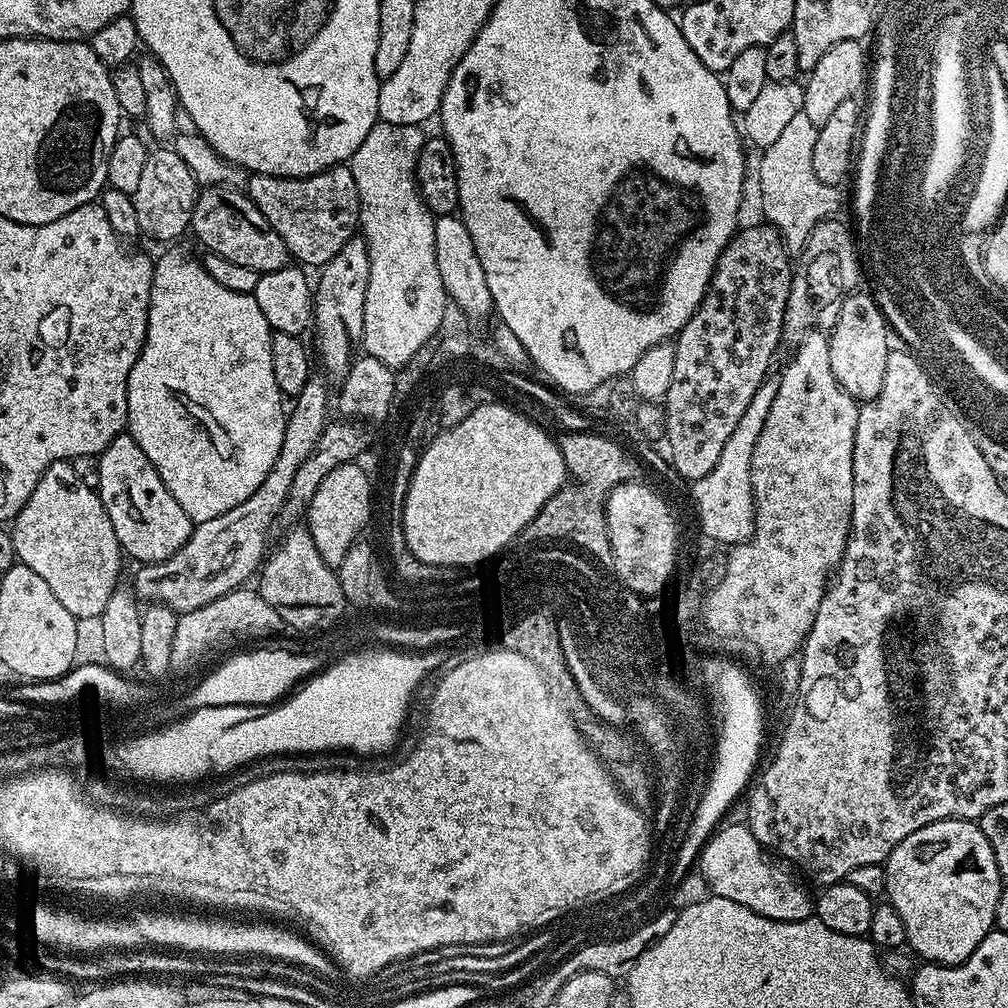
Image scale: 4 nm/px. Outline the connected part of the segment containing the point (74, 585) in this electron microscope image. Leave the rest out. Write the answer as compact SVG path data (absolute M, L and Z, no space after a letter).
M54 462L38 478L34 494L11 521L15 559L46 581L46 586L77 620L94 618L106 610L110 594L121 583L120 543L110 526L99 491L76 473L75 463Z

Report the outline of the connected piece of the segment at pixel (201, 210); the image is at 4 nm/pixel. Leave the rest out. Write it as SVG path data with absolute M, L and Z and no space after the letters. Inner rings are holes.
M227 186L201 187L197 194L196 205L193 206L190 232L205 244L208 252L218 254L229 262L238 262L238 266L247 266L249 270L263 274L270 270L282 270L289 267L290 257L286 250L286 242L282 242L282 238L274 234L270 222L262 218L262 210L258 210L258 206L254 206L254 202L241 189Z

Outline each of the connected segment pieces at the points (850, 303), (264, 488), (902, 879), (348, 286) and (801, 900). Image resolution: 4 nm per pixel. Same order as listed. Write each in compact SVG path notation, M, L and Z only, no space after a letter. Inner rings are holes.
M857 290L846 296L842 302L842 310L838 314L836 324L830 329L828 345L830 346L830 370L834 370L834 378L854 397L857 402L872 402L882 390L882 378L886 376L886 358L890 351L888 345L890 327L877 301L866 291Z
M310 378L291 401L290 411L284 421L278 462L270 474L266 474L262 486L258 486L258 490L254 490L246 502L234 506L234 510L226 510L226 514L218 514L218 518L196 524L182 550L170 558L157 564L137 567L135 591L141 597L149 596L149 601L162 602L177 614L187 614L222 598L222 594L247 585L251 581L248 579L257 575L266 559L272 523L277 523L280 511L288 501L290 482L294 482L298 466L310 458L318 438L322 438L322 430L329 422L328 388L322 381Z
M943 820L922 830L914 830L910 838L902 838L884 861L887 903L898 910L902 926L906 926L907 947L913 948L921 961L929 964L961 964L974 954L974 950L994 928L994 910L1002 881L998 874L998 862L994 862L994 850L986 842L979 823L971 820Z
M363 235L348 239L346 246L342 246L319 272L320 281L314 284L314 352L320 355L321 366L336 382L342 382L354 359L352 347L362 341L362 310L366 306L366 286L370 282L370 254Z
M747 823L727 824L716 828L699 854L698 871L700 870L701 878L708 883L707 891L713 896L730 898L730 902L738 902L738 906L746 906L754 910L754 914L762 914L771 920L804 920L807 918L810 915L810 896L808 900L807 890L787 872L789 869L773 853L758 843Z

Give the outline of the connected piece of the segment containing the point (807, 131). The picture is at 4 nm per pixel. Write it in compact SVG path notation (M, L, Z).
M802 111L795 115L787 127L783 128L782 134L768 148L763 149L760 160L760 204L764 207L763 219L772 227L780 231L780 236L784 240L784 245L789 253L799 254L804 251L806 242L822 220L835 217L840 208L840 196L833 185L820 181L818 174L814 174L814 138L817 128L810 118Z

